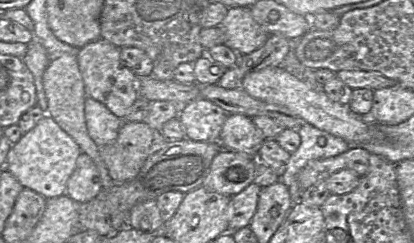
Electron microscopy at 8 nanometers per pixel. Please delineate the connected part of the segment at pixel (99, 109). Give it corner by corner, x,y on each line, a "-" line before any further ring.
87,97
84,114
88,134
98,147
111,144
117,139
124,120
114,115
104,104

